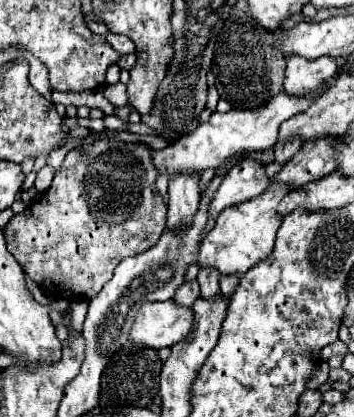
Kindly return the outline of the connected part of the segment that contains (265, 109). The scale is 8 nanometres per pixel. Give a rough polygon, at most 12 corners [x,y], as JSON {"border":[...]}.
{"border":[[314,94],[274,96],[256,110],[214,112],[154,150],[158,174],[202,174],[272,148],[284,120]]}

